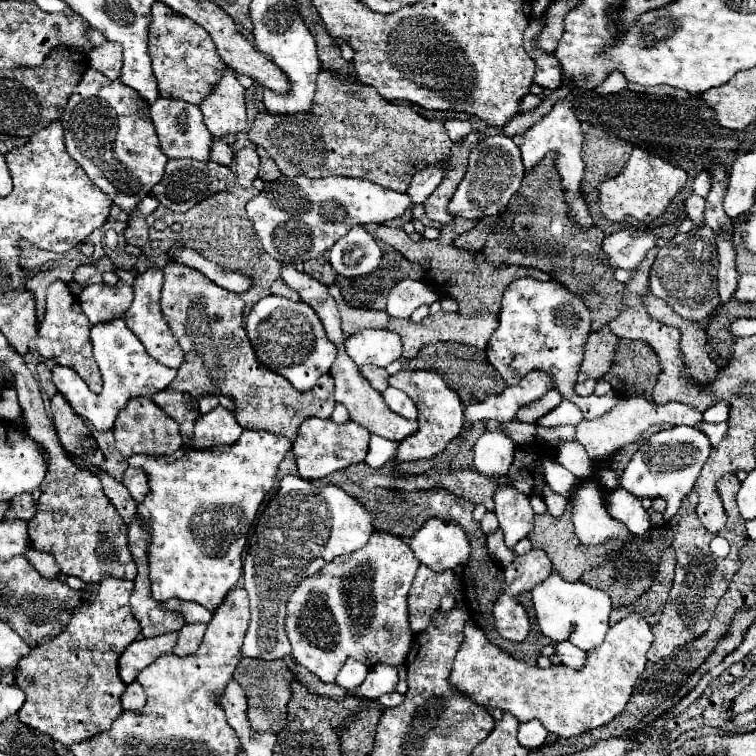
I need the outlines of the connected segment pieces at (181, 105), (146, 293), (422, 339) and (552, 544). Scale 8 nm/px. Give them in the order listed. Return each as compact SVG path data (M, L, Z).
M158 98L150 106L150 114L152 114L152 122L156 126L158 138L160 138L162 152L168 158L194 158L194 160L200 160L200 162L208 160L210 144L212 144L212 134L204 126L202 114L200 114L198 106L186 104L182 100L160 100Z
M152 266L148 268L144 274L138 274L134 280L134 302L126 312L126 326L138 336L138 340L144 344L146 352L156 358L158 362L162 362L168 368L180 368L182 360L184 360L184 352L178 344L178 340L174 338L174 334L170 332L162 312L160 312L160 288L162 288L162 270Z
M438 312L434 316L428 316L426 320L422 320L420 324L412 322L412 320L390 320L390 324L386 324L386 330L392 330L396 334L400 334L402 338L402 358L414 358L418 354L418 350L430 342L462 342L468 346L476 346L476 348L486 348L494 328L498 326L498 316L492 316L488 312L478 312L474 316L458 316L458 314L448 314L448 312Z
M574 496L568 498L566 512L564 512L560 518L554 518L554 516L548 514L548 512L536 516L534 528L532 528L532 532L528 534L528 540L532 542L534 548L540 548L540 550L544 550L544 552L548 554L554 572L558 572L558 574L560 574L562 578L566 578L566 580L580 580L580 576L582 576L586 570L590 570L590 568L602 564L606 552L618 548L618 544L622 544L622 542L620 542L620 540L610 540L610 542L604 542L604 544L598 544L598 546L584 546L584 544L576 538L576 534L574 534L572 514L570 514L570 512L572 512L572 504L570 504L572 498L574 498Z

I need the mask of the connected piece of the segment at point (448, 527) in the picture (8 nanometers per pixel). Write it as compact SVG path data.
M430 518L410 538L410 548L416 558L434 572L452 570L460 576L470 558L470 542L462 526Z

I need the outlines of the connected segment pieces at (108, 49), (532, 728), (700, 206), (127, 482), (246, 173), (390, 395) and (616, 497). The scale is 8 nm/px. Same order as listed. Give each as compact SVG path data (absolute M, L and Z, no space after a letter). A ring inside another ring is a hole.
M106 42L102 46L96 46L88 54L88 64L102 72L110 80L118 80L120 68L122 68L122 46L114 42Z
M540 720L524 722L524 724L520 724L520 728L518 728L518 742L520 742L524 748L528 748L528 750L534 750L534 748L542 746L544 740L546 740L546 736L548 736L548 732L546 732L546 728L542 726Z
M692 194L688 200L686 200L686 212L688 212L688 218L696 224L696 226L700 226L702 222L704 222L704 198L700 198L700 196L696 196L696 194Z
M130 468L128 474L124 476L122 484L128 488L130 496L134 498L134 502L142 502L146 492L148 492L148 484L146 484L146 474L140 468Z
M240 148L234 152L234 160L236 160L236 178L240 186L252 186L256 174L258 174L258 166L260 166L260 158L256 154L254 148Z
M388 386L384 392L382 392L382 398L384 402L388 404L388 408L396 414L400 414L402 418L408 418L408 420L416 420L418 418L418 408L416 404L398 388L392 388Z
M616 488L612 490L612 494L608 494L608 512L634 536L640 536L650 528L650 516L642 508L642 502L624 488Z

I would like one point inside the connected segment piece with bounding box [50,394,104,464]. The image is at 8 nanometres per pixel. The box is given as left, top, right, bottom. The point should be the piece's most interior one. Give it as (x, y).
(75, 438)

